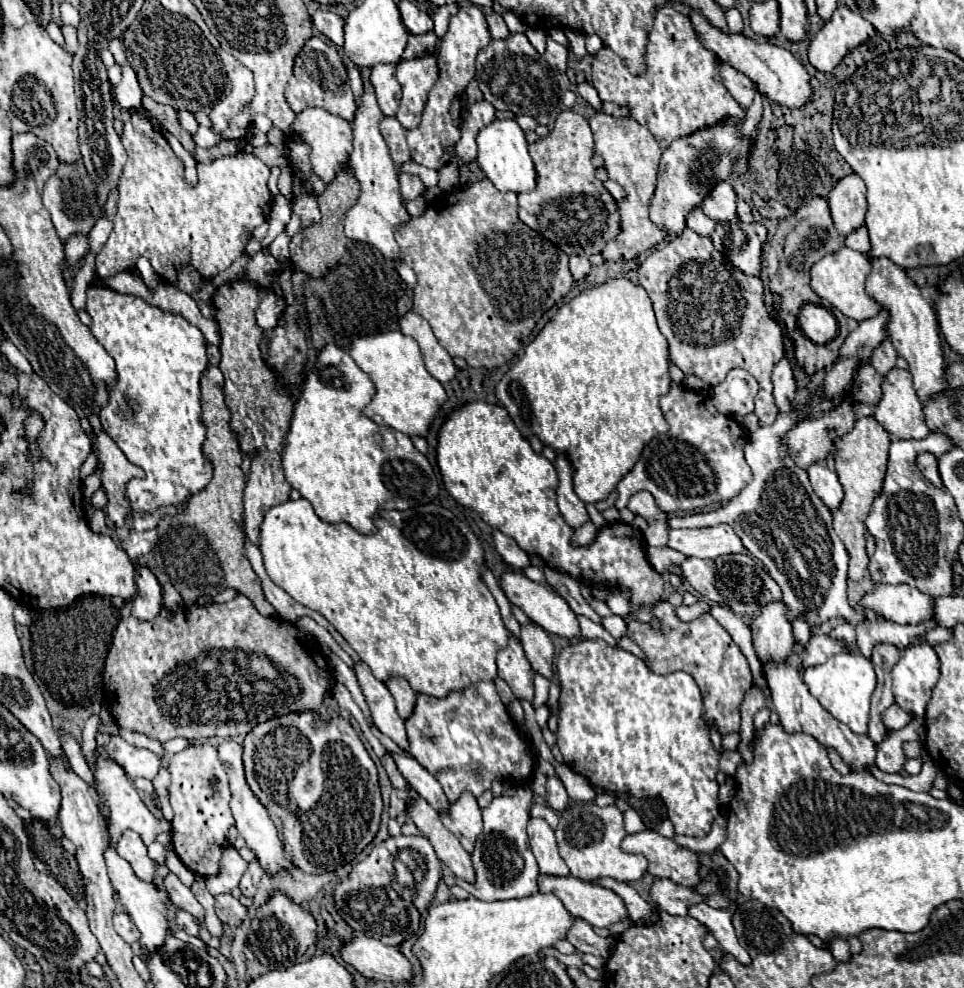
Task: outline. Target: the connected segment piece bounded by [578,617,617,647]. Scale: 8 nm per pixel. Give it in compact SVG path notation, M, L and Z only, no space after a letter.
M578 617L578 621L580 621L580 631L582 631L584 639L604 639L604 641L608 641L609 645L617 646L617 640L602 625L596 625L586 617Z

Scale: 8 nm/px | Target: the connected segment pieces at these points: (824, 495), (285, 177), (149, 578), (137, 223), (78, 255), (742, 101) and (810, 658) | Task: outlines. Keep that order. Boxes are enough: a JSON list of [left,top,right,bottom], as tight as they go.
[[808,463,842,513],[278,167,292,201],[130,567,162,621],[96,111,272,295],[64,235,88,267],[716,61,756,111],[800,635,844,667]]

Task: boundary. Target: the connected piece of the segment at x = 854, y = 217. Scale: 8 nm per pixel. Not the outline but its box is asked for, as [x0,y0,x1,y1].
[828,173,866,235]

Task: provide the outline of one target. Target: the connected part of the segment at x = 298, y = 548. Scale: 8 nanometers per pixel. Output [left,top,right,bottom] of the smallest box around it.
[260,499,509,697]

